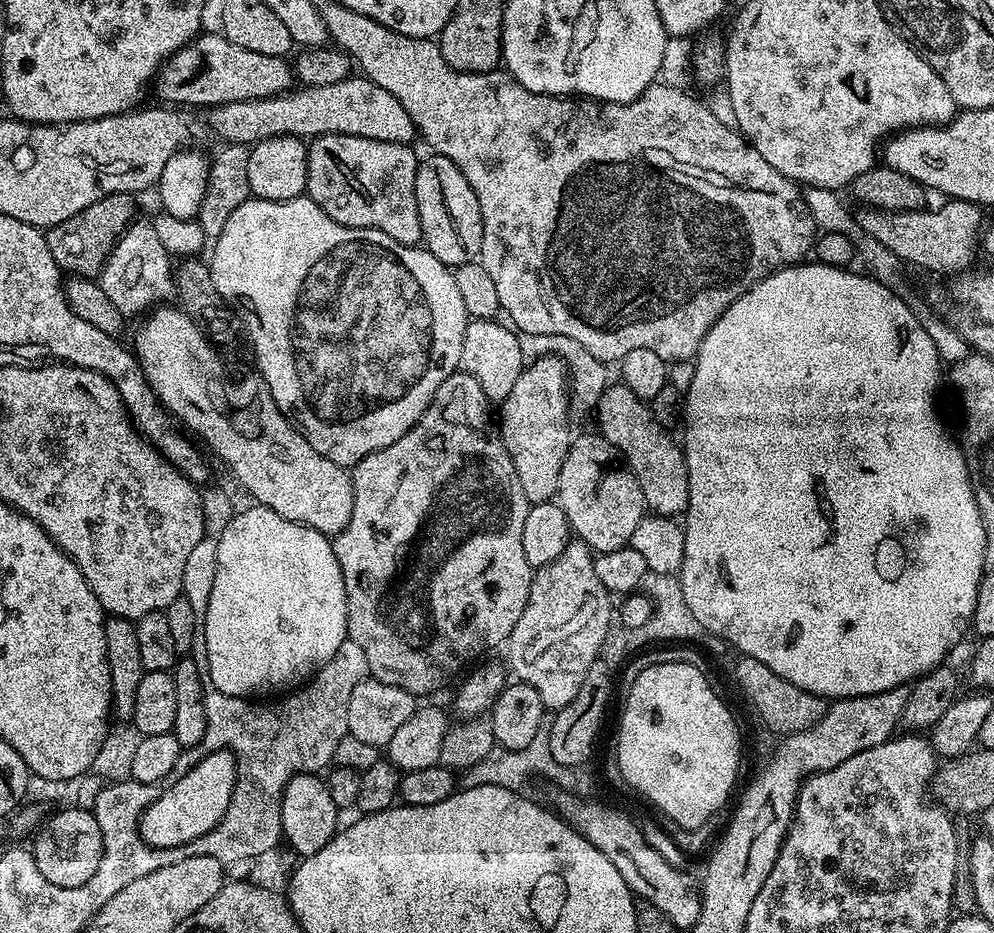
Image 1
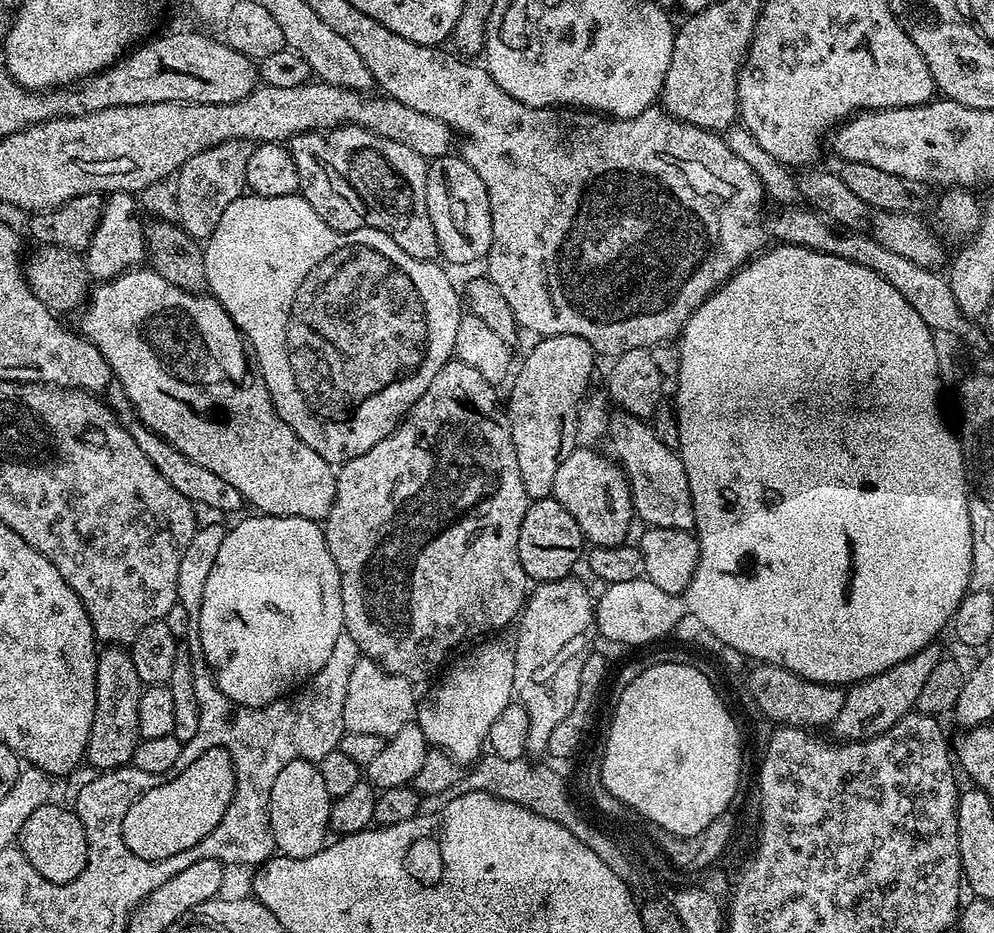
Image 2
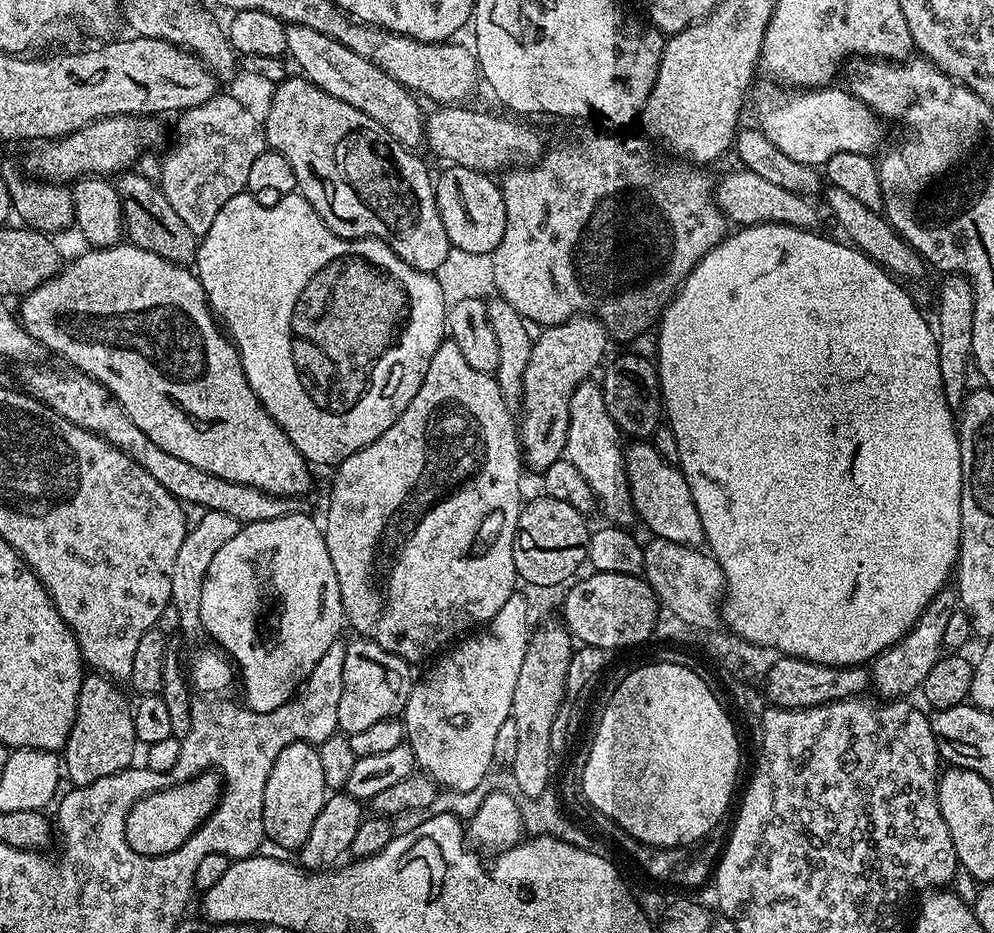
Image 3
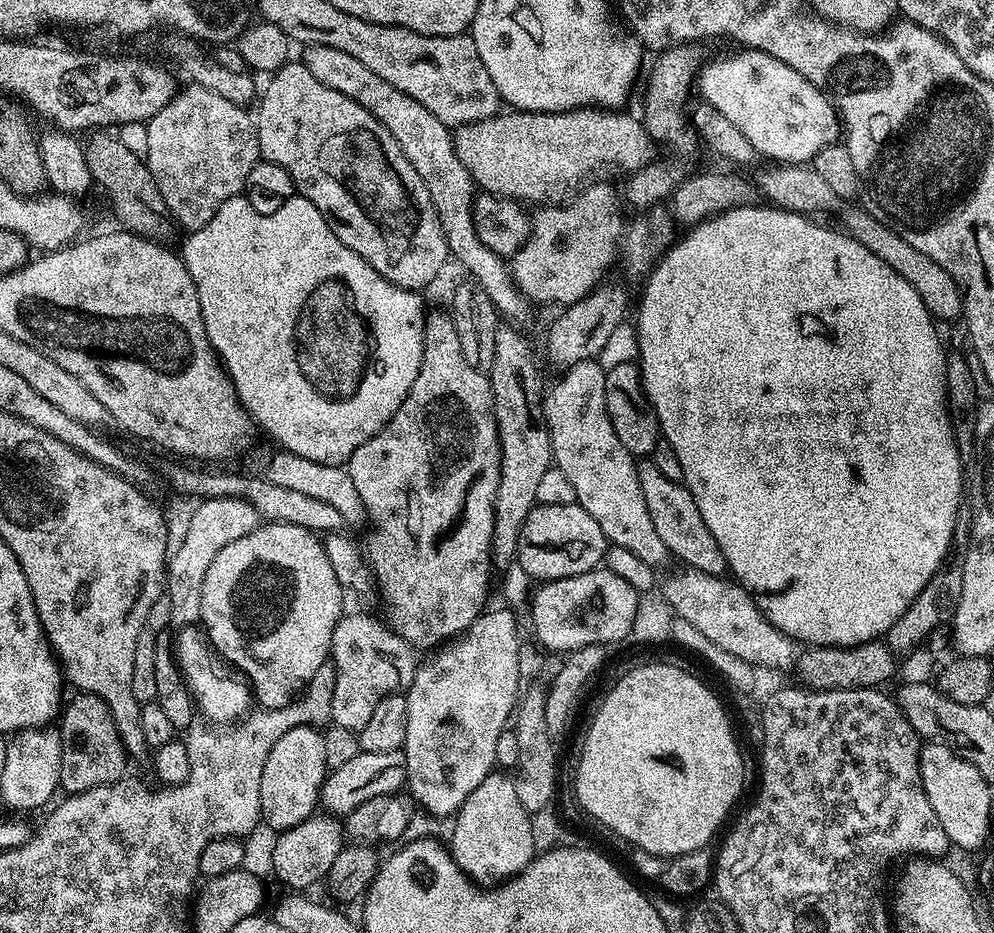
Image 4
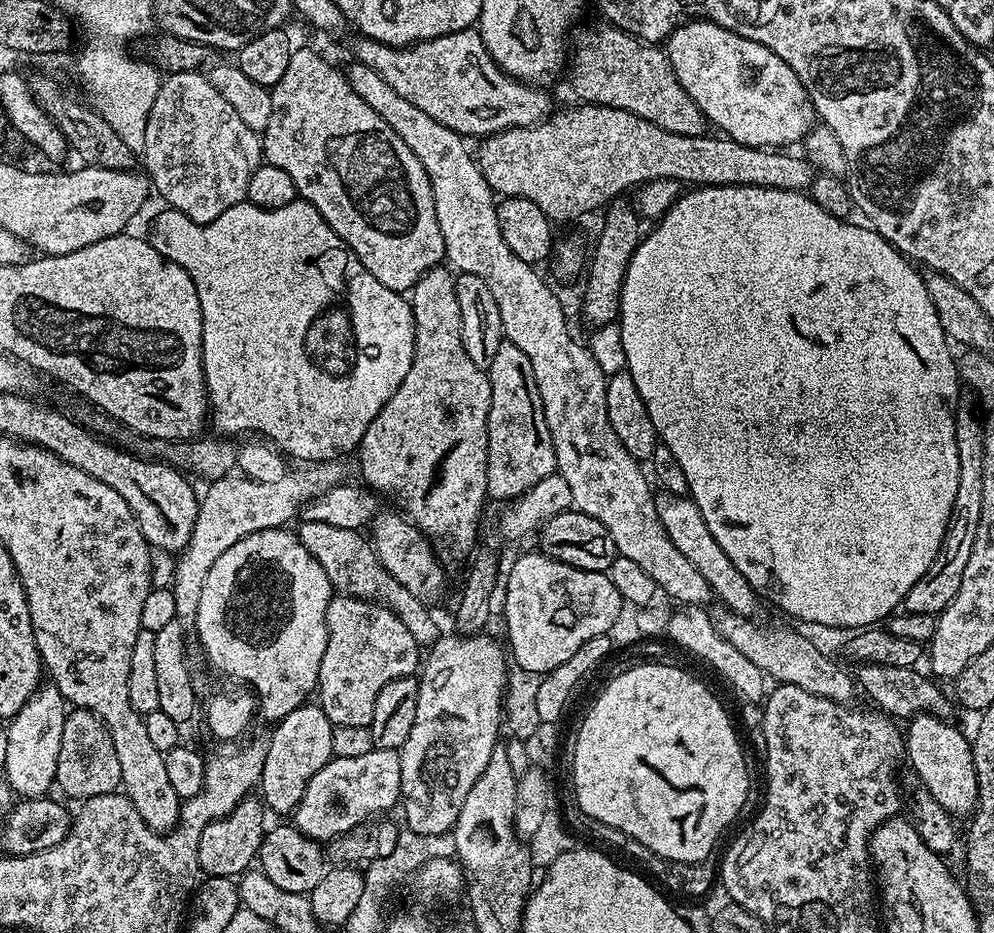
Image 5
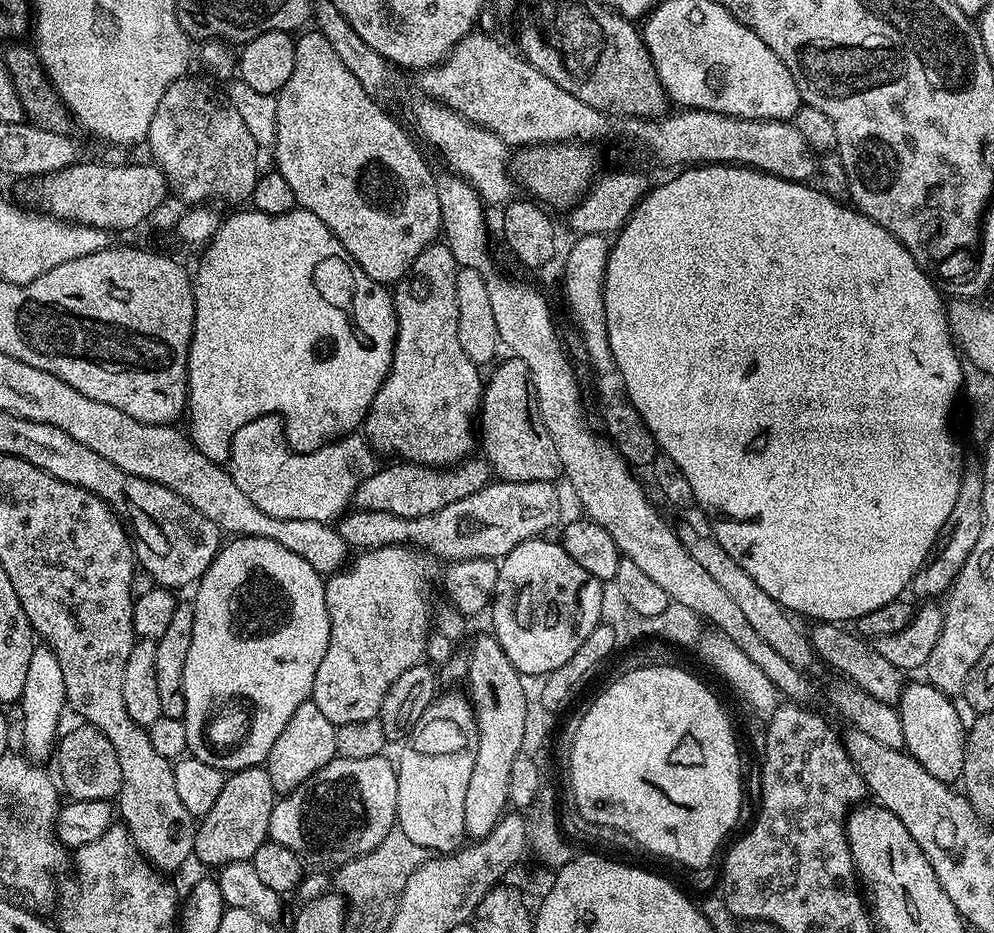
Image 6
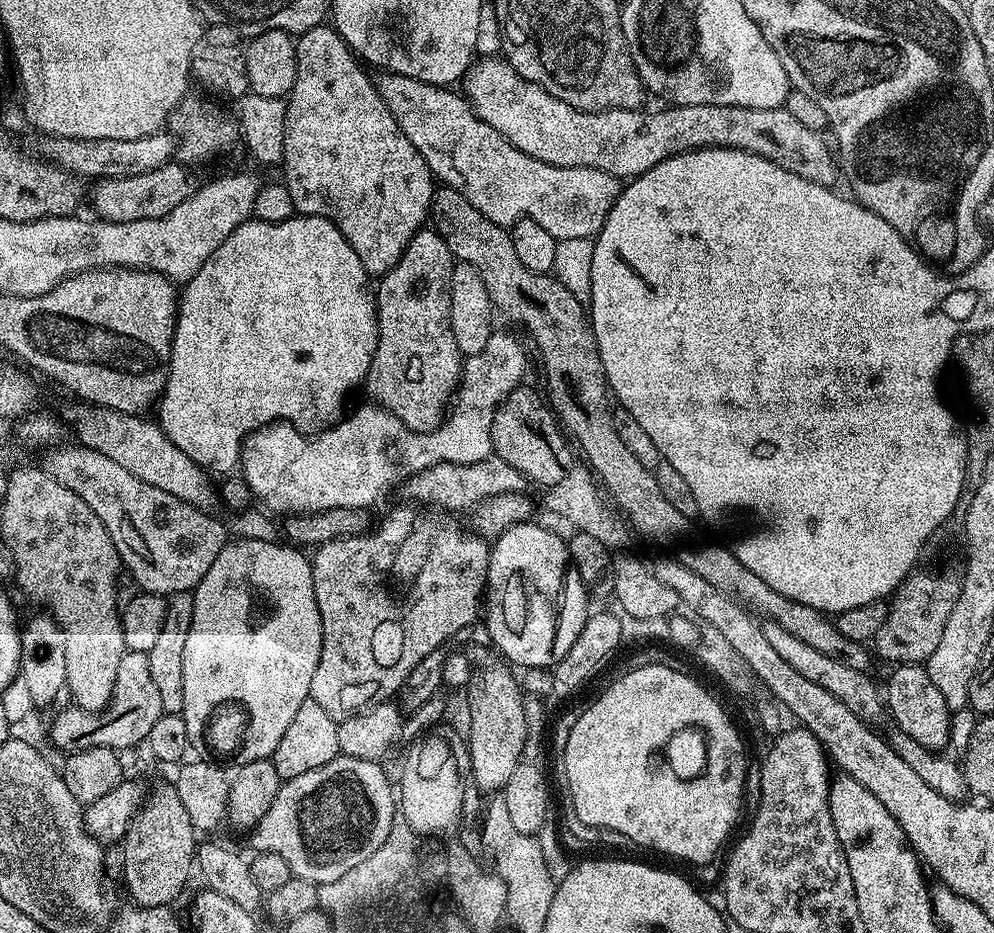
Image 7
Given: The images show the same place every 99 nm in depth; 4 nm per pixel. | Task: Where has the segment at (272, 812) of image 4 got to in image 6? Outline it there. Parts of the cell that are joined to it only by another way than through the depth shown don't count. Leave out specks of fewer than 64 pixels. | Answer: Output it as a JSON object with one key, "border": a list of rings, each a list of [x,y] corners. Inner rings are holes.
{"border":[[[310,698],[305,704],[298,706],[298,710],[294,710],[290,722],[286,722],[286,730],[282,730],[282,734],[278,734],[278,738],[274,742],[274,750],[270,750],[266,761],[270,782],[278,794],[293,792],[295,788],[305,784],[318,770],[322,770],[322,766],[337,759],[336,729],[337,725],[332,724],[330,718],[326,718],[326,714],[322,714],[322,710],[318,710],[318,706]]]}

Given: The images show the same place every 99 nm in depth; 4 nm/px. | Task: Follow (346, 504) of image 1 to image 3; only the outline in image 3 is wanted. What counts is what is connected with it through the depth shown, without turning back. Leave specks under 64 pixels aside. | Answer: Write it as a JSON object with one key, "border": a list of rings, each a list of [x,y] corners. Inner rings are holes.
{"border":[[[121,242],[111,244],[108,248],[92,248],[84,250],[73,264],[65,263],[56,276],[52,276],[44,284],[41,284],[32,292],[25,295],[19,301],[18,319],[24,329],[39,342],[41,349],[53,352],[61,356],[75,371],[94,378],[119,402],[122,410],[154,442],[154,446],[162,446],[166,454],[174,454],[174,458],[182,458],[182,462],[190,462],[190,466],[198,466],[198,470],[206,470],[218,478],[226,478],[230,482],[238,482],[246,486],[254,486],[258,490],[268,492],[271,496],[287,496],[289,498],[303,497],[303,492],[312,488],[312,472],[304,455],[297,450],[294,442],[286,438],[286,434],[270,418],[270,414],[262,406],[260,399],[254,394],[250,382],[246,382],[246,374],[242,370],[240,352],[235,344],[226,335],[225,329],[218,323],[213,311],[208,306],[208,299],[200,285],[200,279],[191,267],[175,264],[172,260],[166,260],[158,254],[150,254],[150,250],[142,250],[138,246]]]}

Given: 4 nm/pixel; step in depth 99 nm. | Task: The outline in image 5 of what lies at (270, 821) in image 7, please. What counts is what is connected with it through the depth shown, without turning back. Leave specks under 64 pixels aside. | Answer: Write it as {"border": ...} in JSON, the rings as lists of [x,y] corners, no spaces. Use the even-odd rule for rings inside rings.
{"border":[[[375,748],[362,754],[358,758],[333,758],[329,760],[314,778],[306,786],[306,794],[302,796],[302,802],[298,804],[294,813],[294,826],[302,834],[306,834],[312,840],[331,842],[337,836],[347,834],[356,828],[367,825],[371,816],[384,812],[387,808],[397,807],[401,799],[400,794],[400,754],[397,750]]]}

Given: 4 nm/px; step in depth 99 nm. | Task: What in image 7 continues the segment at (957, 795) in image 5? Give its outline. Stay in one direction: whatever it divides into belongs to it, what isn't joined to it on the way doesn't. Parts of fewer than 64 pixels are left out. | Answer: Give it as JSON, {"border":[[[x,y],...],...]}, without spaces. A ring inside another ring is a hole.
{"border":[[[902,664],[891,669],[892,677],[888,680],[888,688],[886,684],[886,708],[896,719],[895,727],[906,733],[910,738],[914,738],[914,742],[918,742],[922,746],[931,750],[944,750],[949,747],[950,735],[948,731],[952,728],[952,720],[950,710],[946,706],[946,700],[942,698],[938,686],[934,686],[934,682],[930,682],[927,667],[918,664]]]}

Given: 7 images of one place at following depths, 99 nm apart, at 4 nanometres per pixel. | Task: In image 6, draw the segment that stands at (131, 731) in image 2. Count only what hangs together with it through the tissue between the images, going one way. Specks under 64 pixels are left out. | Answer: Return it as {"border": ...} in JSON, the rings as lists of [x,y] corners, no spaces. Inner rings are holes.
{"border":[[[77,723],[77,728],[72,728],[68,733],[65,731],[59,737],[54,749],[54,759],[61,766],[63,791],[73,800],[106,800],[111,801],[119,797],[122,786],[122,766],[118,766],[118,754],[114,754],[114,746],[110,746],[110,738],[102,734],[91,724]]]}

